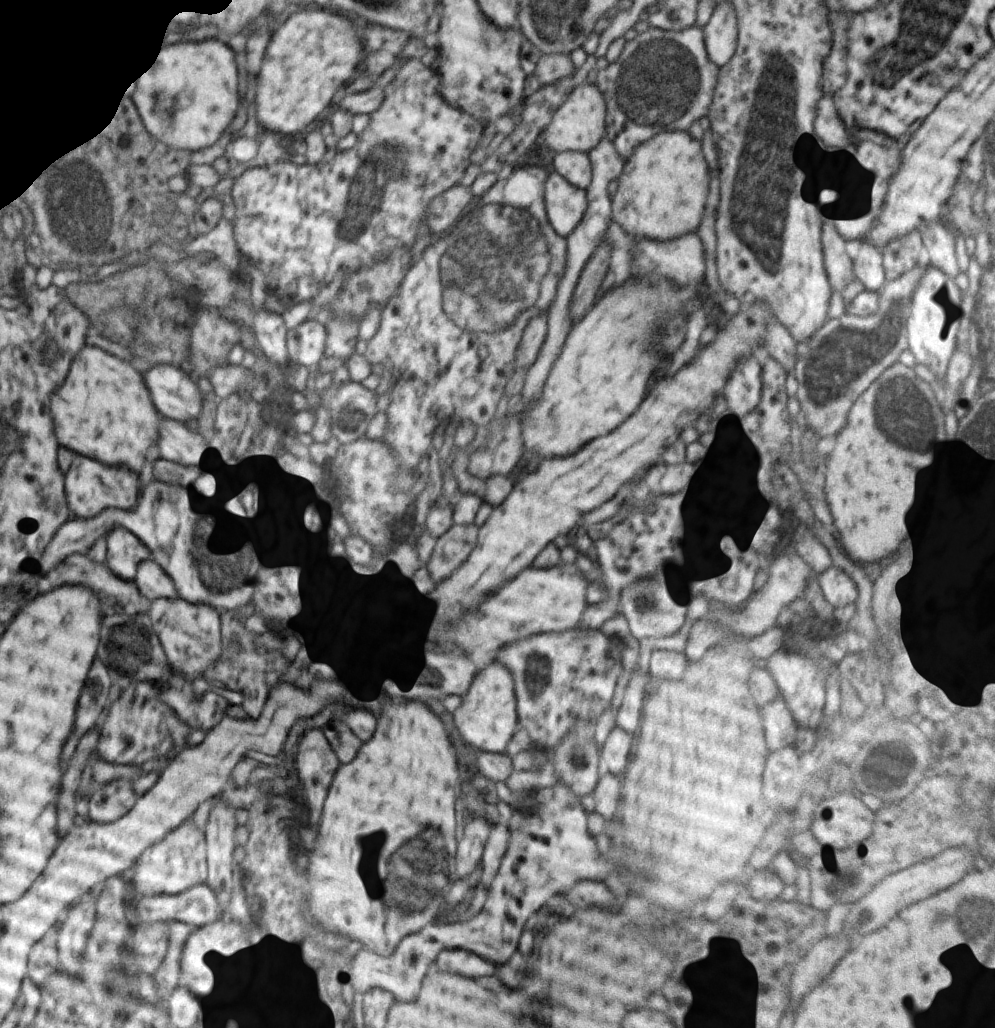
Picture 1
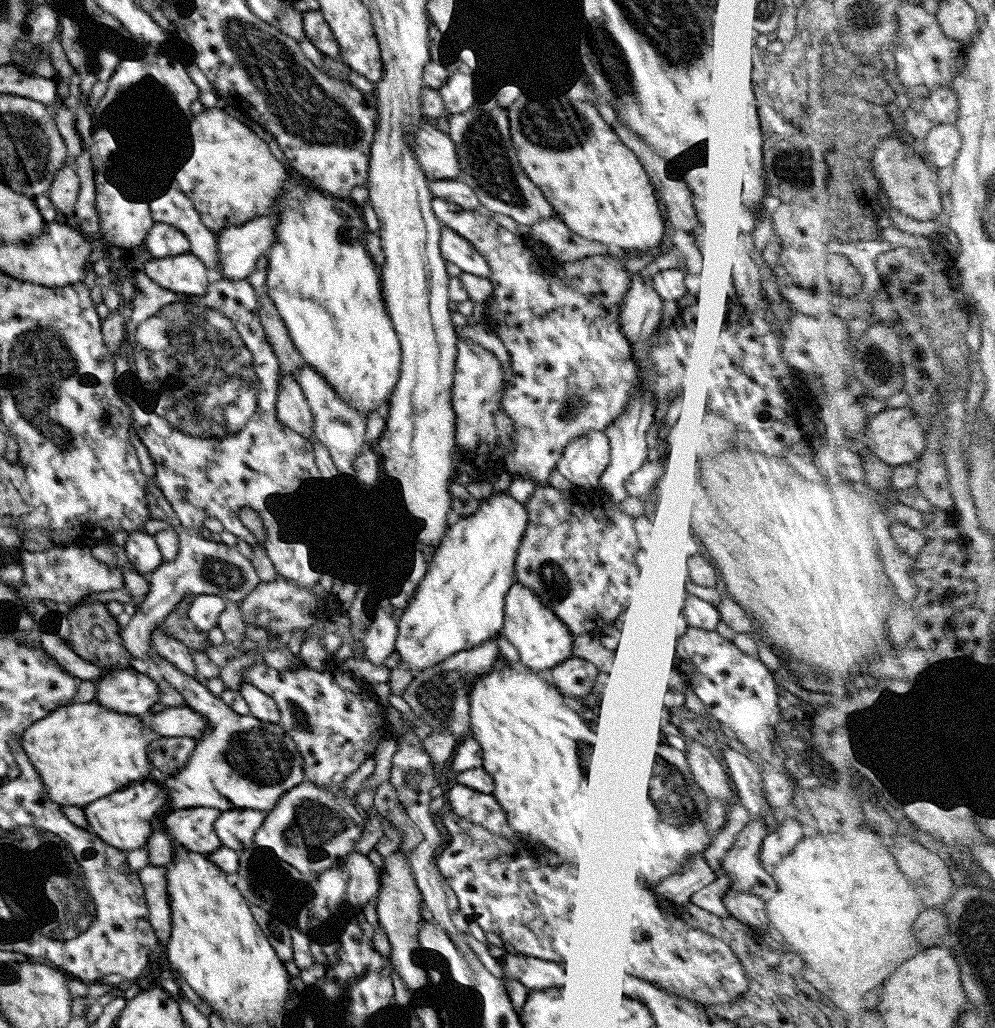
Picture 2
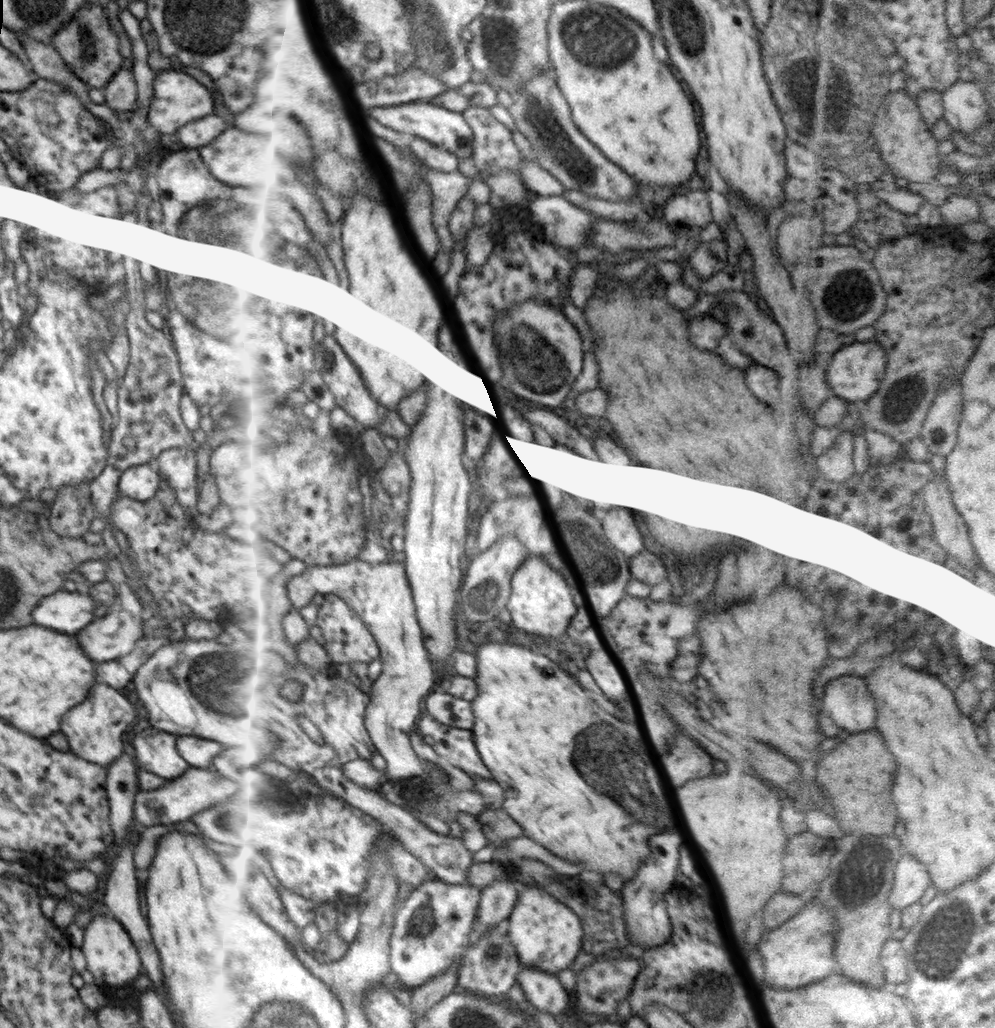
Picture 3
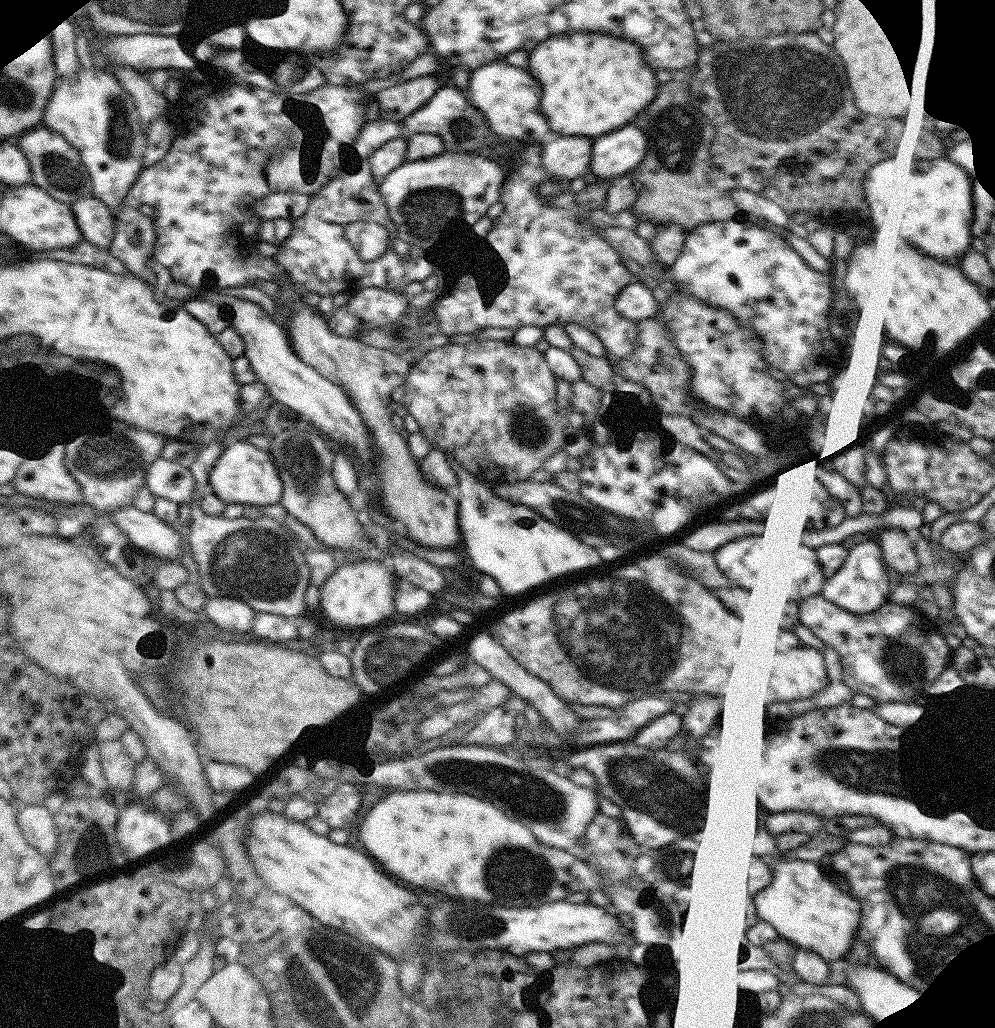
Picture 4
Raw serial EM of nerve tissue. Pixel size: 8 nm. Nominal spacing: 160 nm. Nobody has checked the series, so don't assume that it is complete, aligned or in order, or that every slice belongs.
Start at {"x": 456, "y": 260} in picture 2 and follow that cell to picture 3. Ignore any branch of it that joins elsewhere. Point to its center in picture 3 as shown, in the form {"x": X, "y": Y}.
{"x": 448, "y": 130}

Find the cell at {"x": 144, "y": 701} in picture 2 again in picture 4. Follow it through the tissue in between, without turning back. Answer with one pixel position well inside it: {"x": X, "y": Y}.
{"x": 615, "y": 152}

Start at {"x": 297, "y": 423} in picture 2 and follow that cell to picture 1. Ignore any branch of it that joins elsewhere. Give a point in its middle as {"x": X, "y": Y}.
{"x": 537, "y": 330}

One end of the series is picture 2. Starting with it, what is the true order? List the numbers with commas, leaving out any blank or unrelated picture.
2, 1, 3, 4

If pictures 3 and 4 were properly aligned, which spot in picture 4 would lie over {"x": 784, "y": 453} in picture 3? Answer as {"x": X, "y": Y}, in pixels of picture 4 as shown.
{"x": 151, "y": 727}

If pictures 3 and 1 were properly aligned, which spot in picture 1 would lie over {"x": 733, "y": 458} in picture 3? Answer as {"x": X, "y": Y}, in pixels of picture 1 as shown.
{"x": 698, "y": 797}

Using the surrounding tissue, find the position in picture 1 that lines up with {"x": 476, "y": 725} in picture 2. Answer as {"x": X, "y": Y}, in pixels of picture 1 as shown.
{"x": 384, "y": 710}

